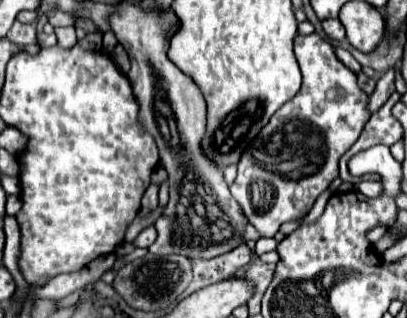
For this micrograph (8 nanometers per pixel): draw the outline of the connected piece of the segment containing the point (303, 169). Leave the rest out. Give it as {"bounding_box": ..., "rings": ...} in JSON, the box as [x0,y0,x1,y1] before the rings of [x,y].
{"bounding_box":[230,33,370,237],"rings":[[[318,33],[296,35],[294,53],[302,69],[302,89],[292,101],[284,103],[272,115],[270,123],[242,153],[238,177],[230,187],[232,197],[238,201],[248,221],[262,233],[262,237],[274,237],[282,223],[294,221],[312,209],[316,197],[322,195],[338,177],[338,159],[356,143],[362,127],[370,119],[366,109],[368,95],[356,85],[356,75],[338,61],[332,45],[326,39],[322,39]]]}

